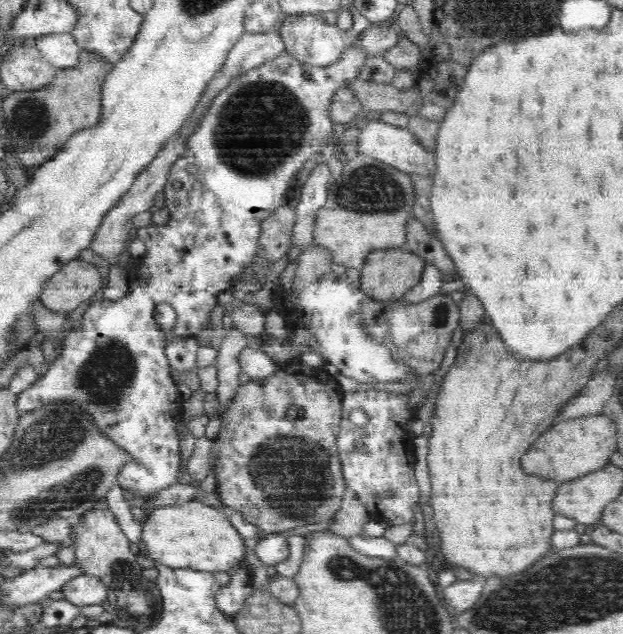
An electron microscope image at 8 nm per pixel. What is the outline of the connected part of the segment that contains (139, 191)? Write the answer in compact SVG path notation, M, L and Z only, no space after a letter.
M200 101L194 107L193 113L184 121L183 126L175 132L174 136L164 141L159 152L155 153L155 156L148 162L147 166L135 176L135 180L132 180L131 186L103 214L99 226L93 232L93 240L91 240L88 250L95 251L102 258L109 260L110 263L117 260L120 266L126 263L128 258L131 259L130 254L123 251L126 248L126 242L132 230L131 218L137 212L148 211L149 208L153 207L153 198L155 198L157 192L164 190L170 168L191 150L191 135L195 130L195 126L197 126L197 122L199 122L199 118L203 116L203 112L205 112L205 105L201 105Z

